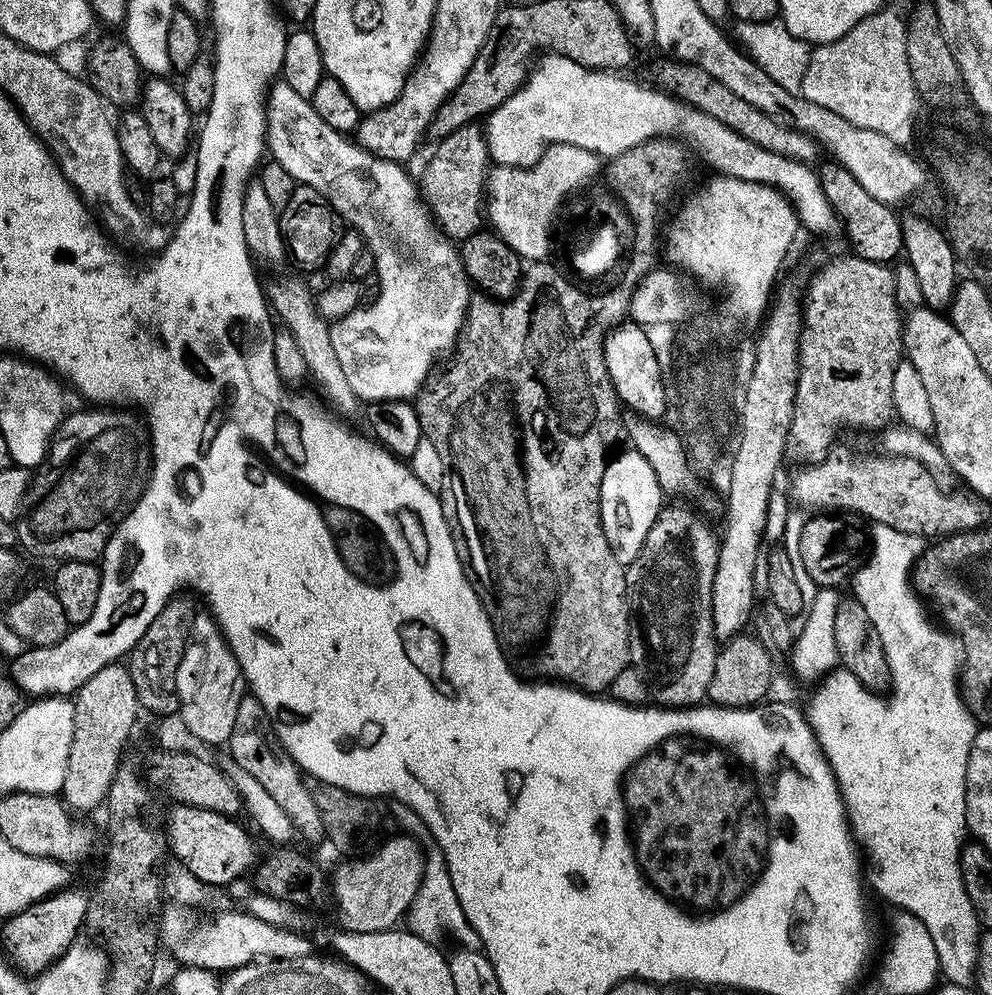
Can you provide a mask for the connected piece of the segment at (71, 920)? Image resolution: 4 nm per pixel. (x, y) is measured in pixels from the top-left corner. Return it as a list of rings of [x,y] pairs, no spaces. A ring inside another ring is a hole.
[[[64,888],[61,892],[56,890],[49,896],[33,899],[26,910],[5,919],[2,924],[4,944],[8,947],[6,952],[12,963],[25,974],[46,971],[81,935],[89,899],[89,889]]]

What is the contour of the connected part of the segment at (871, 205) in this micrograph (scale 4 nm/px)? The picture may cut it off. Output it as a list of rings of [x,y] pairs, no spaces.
[[[827,162],[818,168],[820,184],[824,188],[826,198],[830,206],[836,211],[837,217],[842,221],[842,232],[848,235],[848,240],[853,244],[855,255],[873,260],[879,264],[892,262],[895,256],[901,255],[904,243],[902,242],[902,230],[900,229],[901,217],[895,216],[889,205],[878,202],[865,188],[858,183],[858,178],[850,174],[842,165],[835,162]]]

